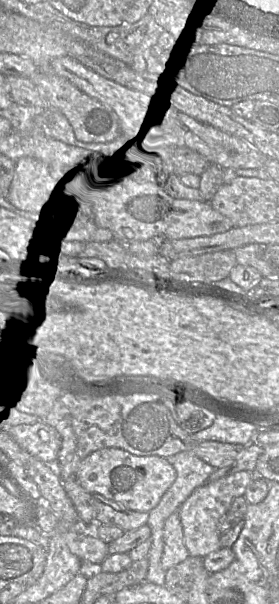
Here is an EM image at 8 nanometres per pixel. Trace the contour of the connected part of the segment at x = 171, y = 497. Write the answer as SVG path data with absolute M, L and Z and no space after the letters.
M182 451L173 456L167 457L167 460L173 465L177 472L177 477L172 486L163 495L159 504L149 512L149 518L147 525L151 529L151 540L152 546L148 553L149 558L149 569L146 576L146 581L159 585L165 585L166 571L162 567L161 559L164 549L164 525L167 518L173 514L175 511L179 511L180 506L185 502L185 500L192 494L192 492L207 483L210 475L218 468L214 468L208 463L204 462L198 456L196 456L192 451Z

